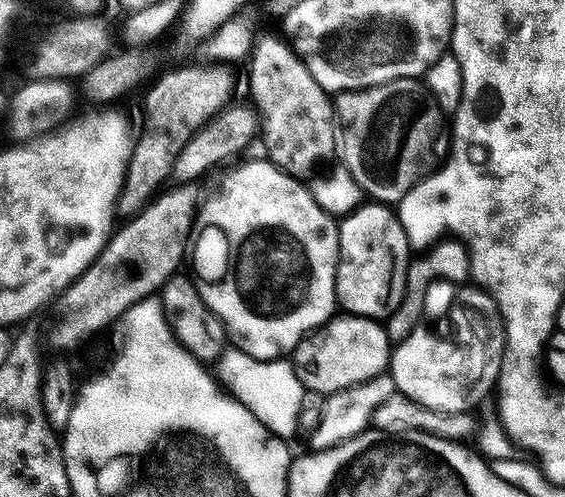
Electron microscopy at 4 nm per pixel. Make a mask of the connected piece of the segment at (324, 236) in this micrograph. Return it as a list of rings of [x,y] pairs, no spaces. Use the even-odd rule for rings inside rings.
[[[267,159],[247,161],[236,169],[231,169],[219,181],[215,194],[197,209],[197,232],[193,237],[193,253],[195,249],[195,273],[199,276],[198,291],[205,305],[222,322],[226,332],[233,338],[234,344],[253,359],[258,361],[274,361],[280,355],[287,355],[308,333],[330,321],[337,309],[335,300],[335,265],[339,261],[339,227],[336,218],[326,213],[311,197],[310,188],[300,178],[284,172],[278,165]]]

